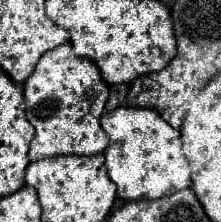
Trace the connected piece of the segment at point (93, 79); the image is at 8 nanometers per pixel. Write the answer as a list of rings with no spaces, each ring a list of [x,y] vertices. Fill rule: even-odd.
[[[70,40],[50,52],[46,52],[32,76],[24,82],[24,100],[26,100],[26,118],[36,128],[36,134],[30,144],[30,160],[42,160],[58,154],[100,154],[108,146],[108,136],[100,128],[100,116],[108,100],[108,84],[102,80],[98,66],[86,58],[78,58],[72,52]]]

